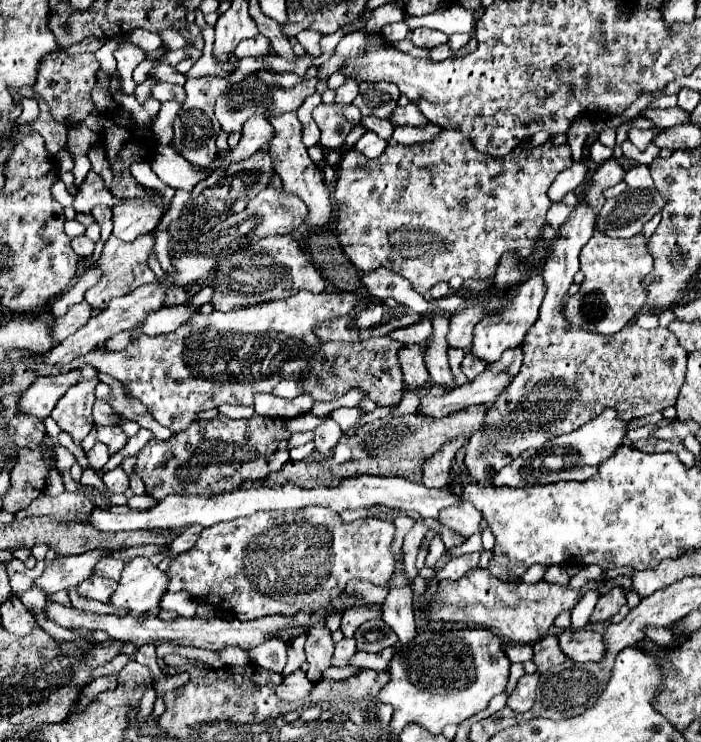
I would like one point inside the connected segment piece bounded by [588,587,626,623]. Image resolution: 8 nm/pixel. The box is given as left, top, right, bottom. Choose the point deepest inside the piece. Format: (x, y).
(609, 603)

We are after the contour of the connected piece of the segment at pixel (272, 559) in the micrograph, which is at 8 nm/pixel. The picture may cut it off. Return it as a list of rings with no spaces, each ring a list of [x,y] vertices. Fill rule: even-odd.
[[[328,507],[254,513],[204,529],[196,545],[170,565],[168,591],[188,591],[214,607],[220,597],[220,609],[240,621],[274,613],[292,615],[304,605],[324,605],[350,579],[386,585],[396,571],[392,539],[390,521],[368,517],[344,523]]]

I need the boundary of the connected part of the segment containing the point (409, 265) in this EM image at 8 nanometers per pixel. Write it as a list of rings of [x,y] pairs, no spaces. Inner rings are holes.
[[[442,129],[440,135],[434,141],[422,143],[422,145],[400,145],[396,141],[388,141],[388,147],[384,149],[384,153],[378,159],[368,159],[366,155],[350,149],[342,155],[342,161],[338,165],[338,177],[336,177],[336,191],[334,191],[334,199],[336,199],[336,213],[338,213],[338,221],[336,221],[336,233],[338,233],[338,241],[344,249],[344,253],[350,257],[350,261],[360,269],[360,271],[370,271],[376,267],[388,267],[396,273],[400,273],[402,277],[406,277],[412,287],[422,295],[428,289],[432,289],[436,283],[440,281],[450,281],[454,275],[460,275],[464,279],[486,279],[486,277],[494,277],[496,273],[496,265],[502,257],[502,253],[506,251],[518,251],[522,257],[532,255],[532,245],[536,235],[540,233],[540,225],[546,223],[546,211],[550,209],[552,201],[548,197],[548,187],[552,185],[552,181],[556,179],[556,175],[564,169],[568,169],[572,165],[572,153],[568,145],[538,145],[534,149],[524,149],[524,151],[512,151],[506,157],[492,157],[488,153],[480,153],[478,149],[474,149],[474,145],[456,129]]]

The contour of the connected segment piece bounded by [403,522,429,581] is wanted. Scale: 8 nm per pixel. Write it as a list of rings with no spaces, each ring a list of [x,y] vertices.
[[[415,522],[414,527],[404,538],[403,558],[405,565],[404,577],[406,577],[406,581],[408,581],[408,579],[410,579],[410,581],[414,581],[418,575],[418,571],[416,569],[416,558],[428,530],[429,528],[426,525],[420,522]]]

